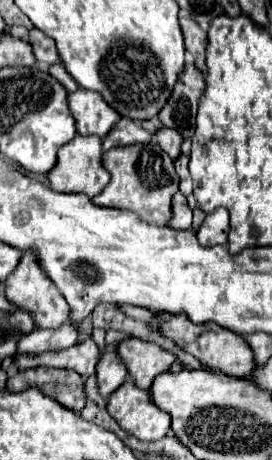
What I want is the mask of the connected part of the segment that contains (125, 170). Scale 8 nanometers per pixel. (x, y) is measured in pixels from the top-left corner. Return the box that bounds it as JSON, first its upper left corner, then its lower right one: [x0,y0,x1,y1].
[93,144,179,226]

